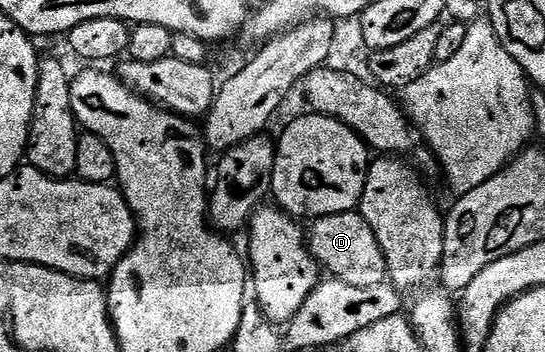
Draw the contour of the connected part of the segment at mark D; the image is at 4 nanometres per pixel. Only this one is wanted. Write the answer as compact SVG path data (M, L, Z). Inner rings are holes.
M358 211L318 217L309 228L312 258L328 277L349 282L349 286L377 286L387 280L385 254L377 242L377 234L369 230L369 222Z

